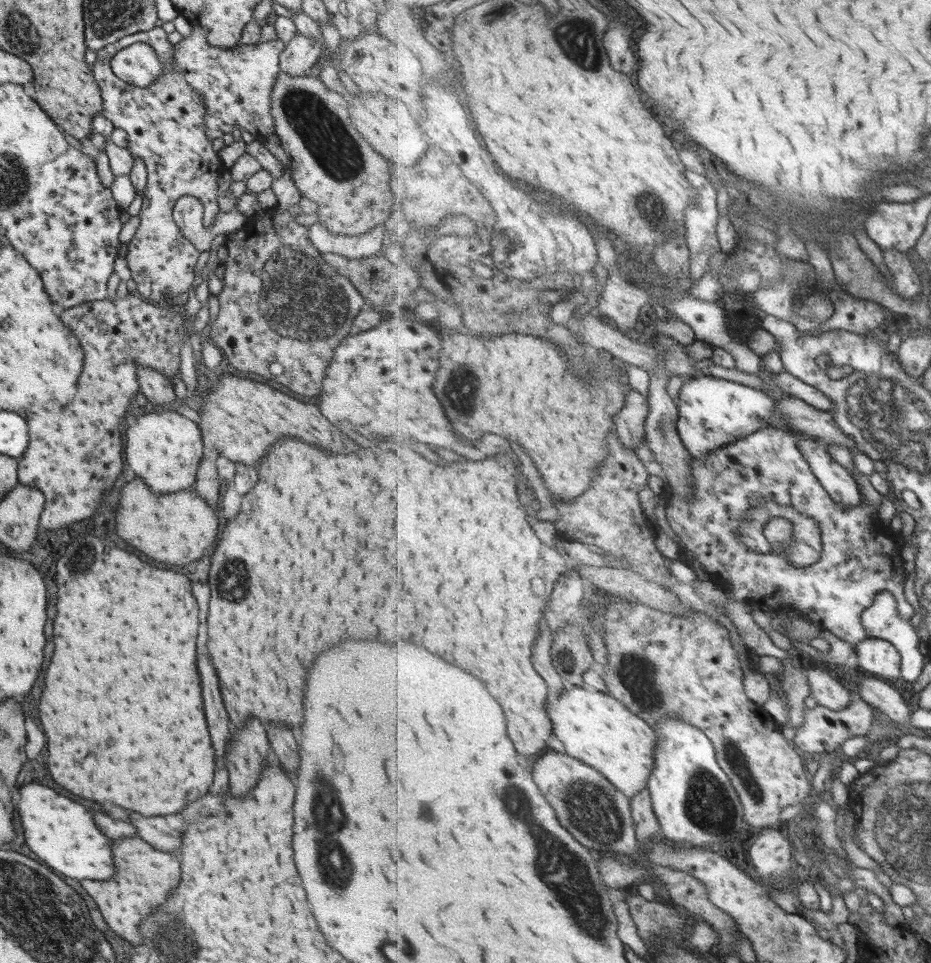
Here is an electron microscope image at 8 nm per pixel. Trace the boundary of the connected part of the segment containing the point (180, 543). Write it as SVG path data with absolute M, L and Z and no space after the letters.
M133 477L121 488L113 514L117 536L159 562L193 562L201 558L217 538L216 512L196 493L194 487L171 494L153 494L141 478Z

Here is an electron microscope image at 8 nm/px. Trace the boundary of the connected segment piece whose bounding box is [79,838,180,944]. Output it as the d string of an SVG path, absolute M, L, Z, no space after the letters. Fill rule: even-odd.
M139 838L113 840L111 854L113 854L113 866L115 866L113 878L105 882L91 880L91 882L79 882L79 884L95 900L109 930L113 930L117 936L121 936L131 944L139 944L137 924L149 912L153 912L157 904L163 902L169 888L176 890L180 878L180 862L176 855L155 850Z

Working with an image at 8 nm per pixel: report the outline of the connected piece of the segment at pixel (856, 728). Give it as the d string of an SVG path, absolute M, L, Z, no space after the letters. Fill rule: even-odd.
M856 698L853 704L849 704L849 706L841 710L833 710L807 700L803 710L804 722L800 727L796 728L793 742L799 749L805 750L807 755L813 752L823 754L840 751L842 744L849 738L868 735L873 726L873 718L875 718L875 712L873 712L871 705L861 698Z

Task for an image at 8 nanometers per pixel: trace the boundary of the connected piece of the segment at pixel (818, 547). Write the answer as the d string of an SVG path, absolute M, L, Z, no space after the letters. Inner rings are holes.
M772 500L760 502L753 510L749 510L749 514L748 520L742 522L740 529L748 549L757 554L783 556L785 560L791 560L795 567L811 566L821 559L824 548L819 523L816 520L801 514L792 506L781 506Z

